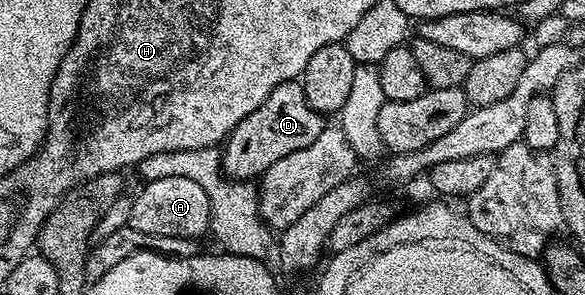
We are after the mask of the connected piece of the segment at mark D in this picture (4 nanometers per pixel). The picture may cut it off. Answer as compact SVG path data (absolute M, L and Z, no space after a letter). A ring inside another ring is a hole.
M301 81L285 82L276 88L256 108L256 112L244 116L240 124L229 136L227 136L224 145L221 147L222 172L231 180L258 180L276 160L284 160L284 156L292 152L300 152L300 148L308 148L316 136L324 129L323 115L308 104L304 96L304 88Z

